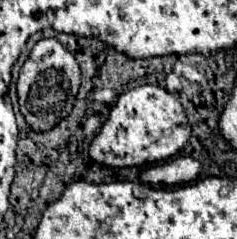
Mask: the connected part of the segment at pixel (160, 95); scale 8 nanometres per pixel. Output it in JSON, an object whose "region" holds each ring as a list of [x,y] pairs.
{"region":[[[140,85],[140,87],[134,87],[134,89],[126,91],[124,95],[120,95],[120,99],[112,107],[110,117],[104,123],[102,131],[90,143],[90,157],[94,161],[110,165],[110,167],[140,167],[146,163],[164,161],[166,157],[178,153],[189,139],[190,125],[186,123],[186,113],[184,113],[180,101],[166,89],[160,89],[158,85]]]}

